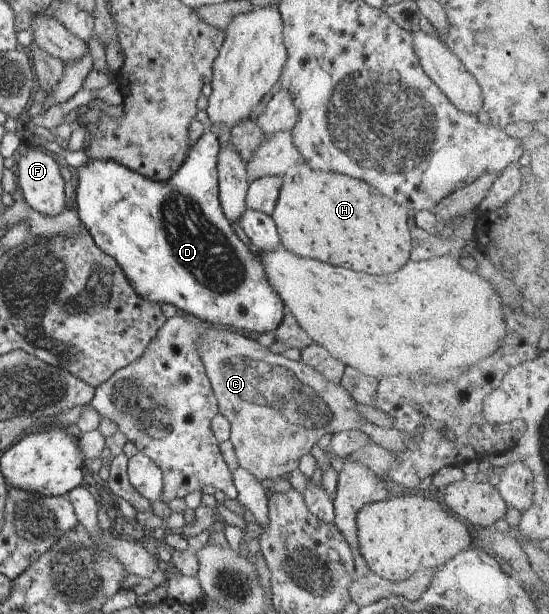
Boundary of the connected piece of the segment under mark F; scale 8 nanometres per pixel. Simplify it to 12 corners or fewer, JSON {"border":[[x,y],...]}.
{"border":[[23,145],[16,181],[43,215],[66,209],[69,191],[54,151]]}

